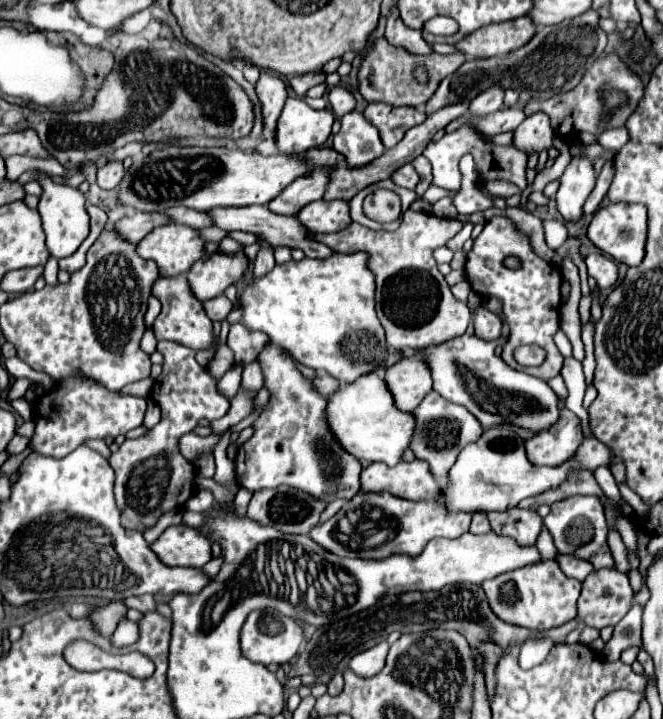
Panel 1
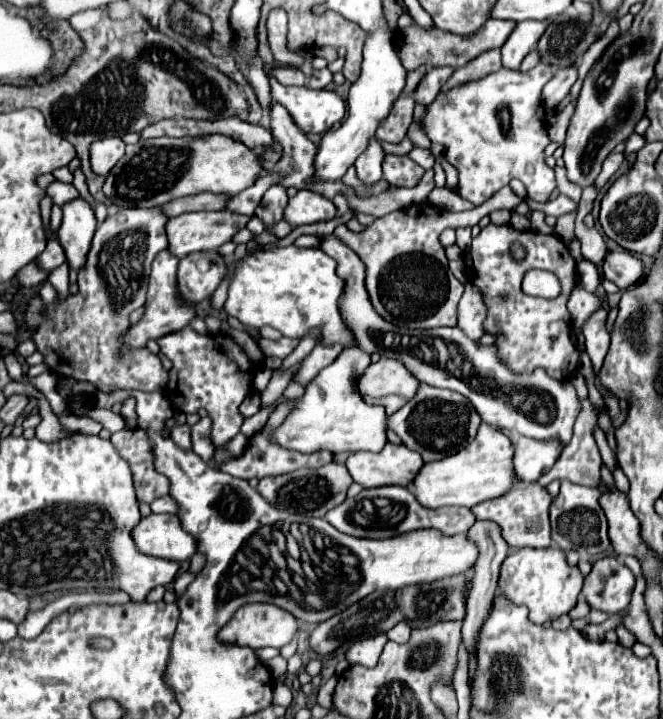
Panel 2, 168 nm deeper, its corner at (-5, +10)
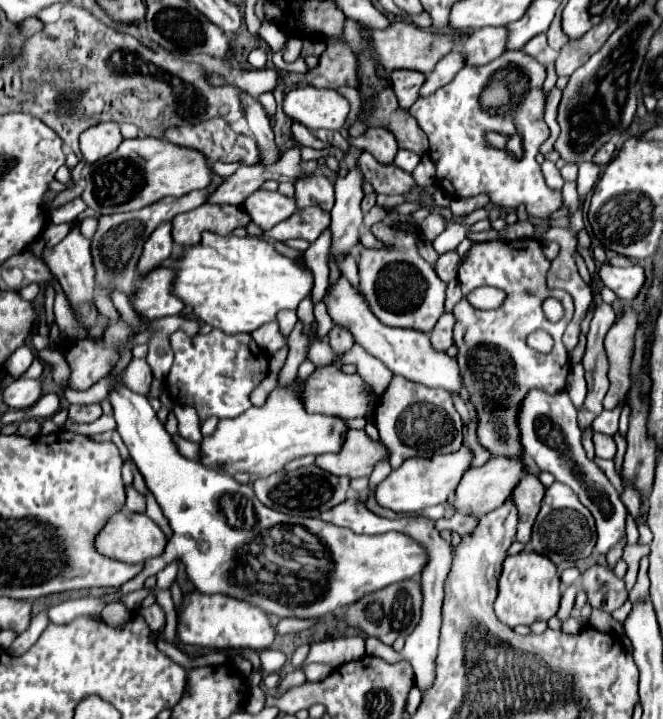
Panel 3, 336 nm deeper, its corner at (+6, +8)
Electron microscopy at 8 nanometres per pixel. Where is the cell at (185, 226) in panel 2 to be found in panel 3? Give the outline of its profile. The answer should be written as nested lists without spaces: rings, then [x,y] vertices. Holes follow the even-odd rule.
[[[202,204],[200,208],[194,208],[190,212],[178,214],[172,220],[172,238],[178,246],[190,246],[200,242],[200,234],[204,230],[216,232],[216,234],[232,234],[238,226],[248,226],[250,216],[230,204]]]

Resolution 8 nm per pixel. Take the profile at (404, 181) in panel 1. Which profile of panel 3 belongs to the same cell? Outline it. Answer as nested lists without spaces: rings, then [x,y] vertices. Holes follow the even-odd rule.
[[[362,152],[356,160],[356,166],[360,168],[366,182],[372,184],[372,188],[380,194],[402,194],[408,192],[414,184],[414,178],[400,170],[398,166],[384,166],[376,162],[376,158],[368,152]]]

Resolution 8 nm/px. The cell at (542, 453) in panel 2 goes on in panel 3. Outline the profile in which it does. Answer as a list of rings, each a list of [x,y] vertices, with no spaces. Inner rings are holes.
[[[490,458],[482,468],[470,468],[468,472],[464,472],[456,488],[456,500],[454,500],[456,510],[466,516],[484,516],[492,512],[512,494],[512,490],[520,482],[522,472],[524,472],[524,462],[516,458]]]

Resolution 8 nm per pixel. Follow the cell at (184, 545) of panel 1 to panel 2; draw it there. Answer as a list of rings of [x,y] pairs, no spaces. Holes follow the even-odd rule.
[[[151,514],[141,518],[133,530],[133,540],[143,554],[185,562],[197,552],[197,538],[183,530],[175,514]]]

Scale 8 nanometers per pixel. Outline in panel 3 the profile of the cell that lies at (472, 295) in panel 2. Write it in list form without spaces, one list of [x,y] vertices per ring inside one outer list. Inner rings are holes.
[[[452,314],[440,316],[440,320],[436,322],[436,326],[430,332],[430,340],[432,340],[432,346],[436,350],[446,352],[452,346],[452,326],[454,326],[454,316]]]

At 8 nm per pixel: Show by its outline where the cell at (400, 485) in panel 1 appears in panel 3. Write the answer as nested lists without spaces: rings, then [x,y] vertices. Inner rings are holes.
[[[348,430],[340,452],[320,454],[314,464],[336,476],[362,478],[370,476],[374,464],[382,458],[388,458],[388,452],[380,442],[372,442],[364,430]]]

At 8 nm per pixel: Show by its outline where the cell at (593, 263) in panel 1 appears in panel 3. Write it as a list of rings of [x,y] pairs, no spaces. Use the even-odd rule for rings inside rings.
[[[604,264],[602,270],[598,272],[598,276],[604,286],[614,290],[618,294],[618,298],[624,298],[624,300],[634,300],[646,282],[644,268],[640,268],[640,266],[616,268],[616,266]]]

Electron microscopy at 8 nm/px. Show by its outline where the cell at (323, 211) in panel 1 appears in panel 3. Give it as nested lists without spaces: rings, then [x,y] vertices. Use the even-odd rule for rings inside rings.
[[[256,190],[248,200],[242,204],[244,212],[252,216],[252,222],[260,226],[262,230],[270,230],[278,222],[290,218],[296,212],[296,200],[286,198],[280,192],[268,192],[268,190]]]

